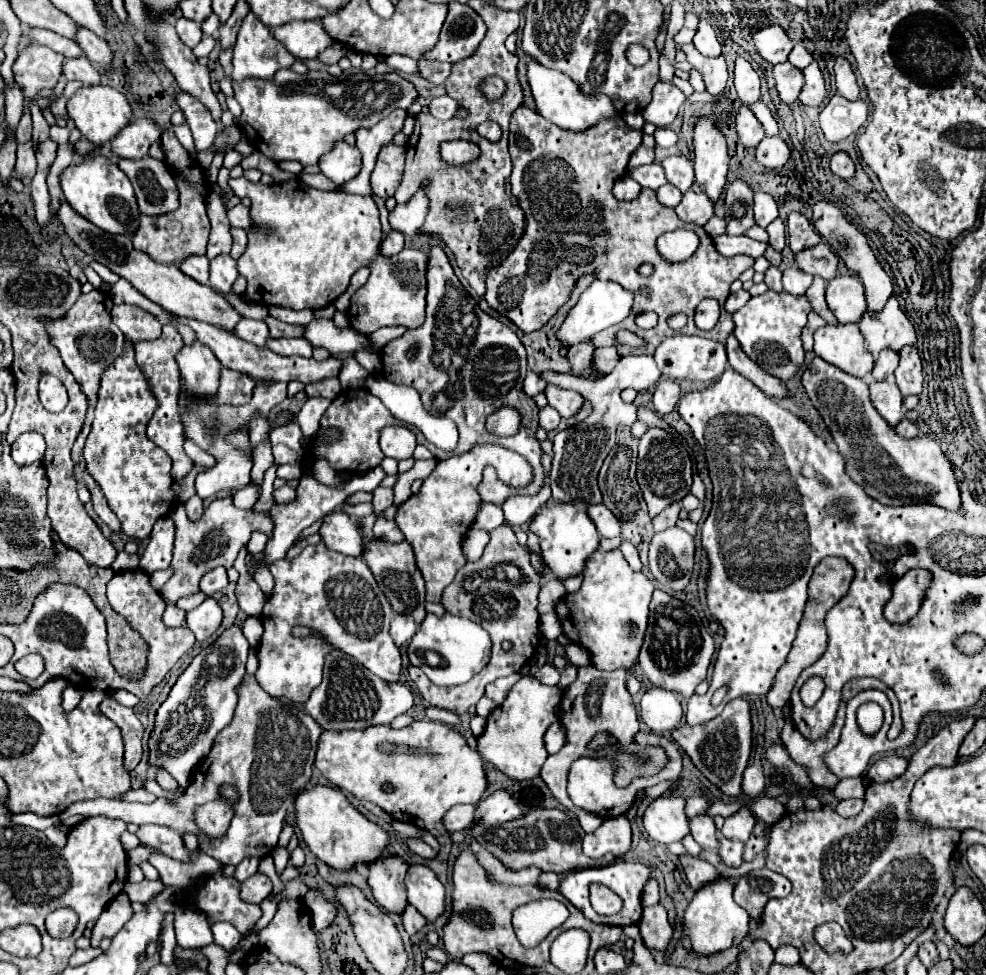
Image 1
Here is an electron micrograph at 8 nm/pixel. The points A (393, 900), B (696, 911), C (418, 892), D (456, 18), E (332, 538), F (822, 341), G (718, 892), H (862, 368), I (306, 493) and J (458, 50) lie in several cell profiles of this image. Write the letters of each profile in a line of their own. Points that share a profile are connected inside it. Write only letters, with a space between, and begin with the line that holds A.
A
B G
C
D J
E
F H
I

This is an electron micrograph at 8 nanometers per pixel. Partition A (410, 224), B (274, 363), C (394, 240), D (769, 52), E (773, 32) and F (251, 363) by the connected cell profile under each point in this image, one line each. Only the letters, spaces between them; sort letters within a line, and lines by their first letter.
A
B F
C
D E

